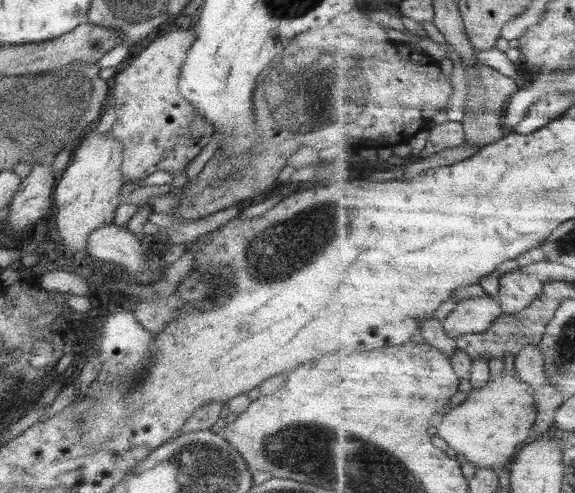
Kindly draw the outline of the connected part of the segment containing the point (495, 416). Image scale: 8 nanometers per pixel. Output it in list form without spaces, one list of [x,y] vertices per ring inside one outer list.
[[[504,370],[503,373],[492,377],[490,383],[483,388],[473,388],[470,398],[461,406],[450,408],[444,413],[442,423],[437,426],[438,435],[445,439],[449,444],[453,453],[465,456],[467,460],[474,462],[481,467],[495,467],[505,464],[511,460],[515,460],[517,454],[517,446],[523,444],[529,436],[531,430],[537,424],[538,408],[537,389],[527,382],[519,372],[515,370],[514,374]]]

